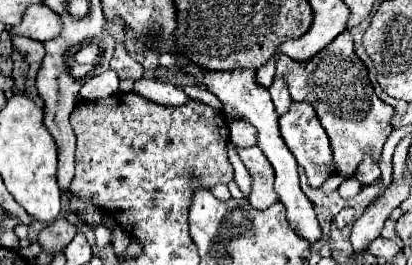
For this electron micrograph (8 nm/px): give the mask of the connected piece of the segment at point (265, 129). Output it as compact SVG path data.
M178 56L178 62L188 66L188 72L198 76L202 80L202 84L224 104L224 114L226 116L232 116L234 120L246 120L250 122L256 130L258 130L258 146L260 150L266 154L266 158L270 160L270 164L274 166L276 170L276 184L274 184L274 190L280 198L280 202L286 206L286 214L288 214L288 220L290 224L308 240L308 242L316 242L320 240L322 232L320 232L320 226L318 226L318 220L316 220L316 214L314 214L314 208L312 208L312 202L304 196L304 192L300 190L300 184L298 184L298 164L296 164L296 158L294 154L286 148L282 136L280 136L280 128L278 128L278 114L274 112L274 104L270 100L270 92L268 88L260 86L256 82L256 70L234 70L234 72L206 72L204 76L204 70L198 68L196 64L190 64L186 58Z

